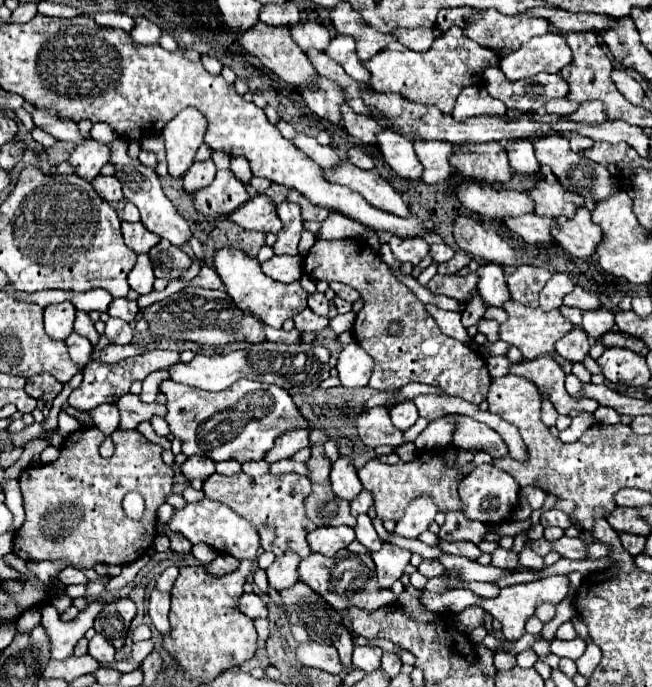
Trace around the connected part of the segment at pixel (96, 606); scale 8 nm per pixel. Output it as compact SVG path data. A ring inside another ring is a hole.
M90 600L84 610L78 612L78 616L72 622L62 622L57 610L51 605L46 604L41 609L41 623L46 626L50 642L52 642L52 658L64 660L72 656L72 648L76 642L86 634L86 630L92 628L94 618L102 610L102 602Z

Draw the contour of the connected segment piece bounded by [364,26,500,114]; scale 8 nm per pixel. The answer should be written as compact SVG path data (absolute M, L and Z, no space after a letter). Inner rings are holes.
M452 26L448 32L440 34L434 44L426 52L414 52L402 46L400 42L388 44L384 52L372 56L372 60L364 62L364 68L370 72L370 86L376 92L384 94L402 94L412 102L434 104L442 112L452 112L458 94L472 84L482 82L484 68L498 64L496 52L468 40L462 28Z

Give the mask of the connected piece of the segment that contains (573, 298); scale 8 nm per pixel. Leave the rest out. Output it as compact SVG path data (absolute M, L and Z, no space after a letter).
M576 286L570 294L564 296L564 306L580 308L580 310L596 310L596 308L600 308L600 300L594 292L584 290L582 286Z

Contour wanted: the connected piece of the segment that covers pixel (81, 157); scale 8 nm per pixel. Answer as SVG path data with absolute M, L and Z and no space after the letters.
M88 138L70 154L70 164L76 168L76 174L84 180L92 180L100 174L102 166L108 164L110 144L102 144L98 140Z

